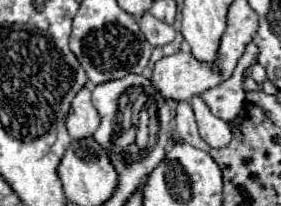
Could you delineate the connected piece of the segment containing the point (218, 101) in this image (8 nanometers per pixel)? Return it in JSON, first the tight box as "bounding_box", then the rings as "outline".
{"bounding_box":[202,42,258,122],"outline":[[[250,42],[246,46],[244,56],[240,58],[236,70],[232,72],[232,76],[224,82],[220,82],[216,88],[210,88],[202,94],[202,100],[208,104],[210,112],[226,122],[234,120],[234,116],[238,116],[242,104],[244,104],[244,90],[242,90],[242,76],[246,72],[248,66],[252,66],[258,60],[258,48],[254,42]]]}

